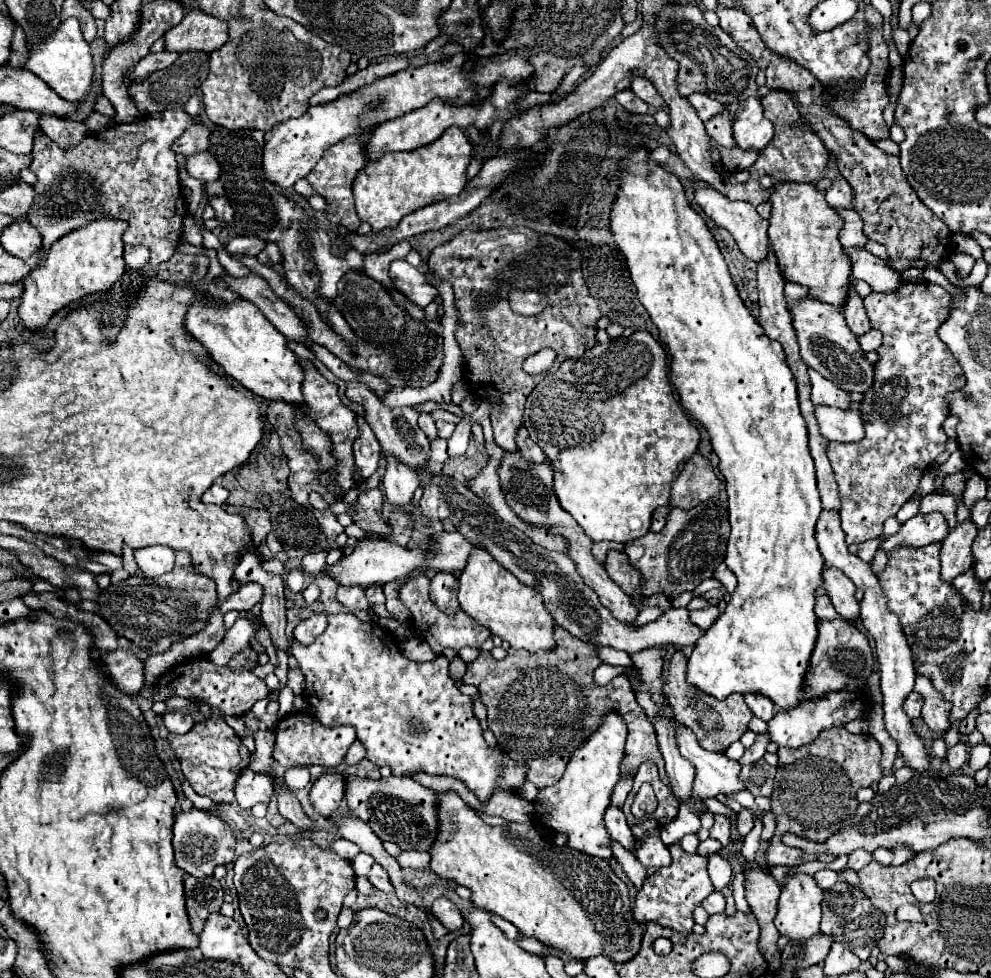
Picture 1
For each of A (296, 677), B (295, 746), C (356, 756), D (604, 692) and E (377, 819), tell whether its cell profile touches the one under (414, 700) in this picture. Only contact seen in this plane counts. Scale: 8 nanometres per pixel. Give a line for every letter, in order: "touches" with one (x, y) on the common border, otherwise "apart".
A: touches (304, 680)
B: touches (336, 726)
C: touches (363, 746)
D: touches (516, 761)
E: touches (401, 775)

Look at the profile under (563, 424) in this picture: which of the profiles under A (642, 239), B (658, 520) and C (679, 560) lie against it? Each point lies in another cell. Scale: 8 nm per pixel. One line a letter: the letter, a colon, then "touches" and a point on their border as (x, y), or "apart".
A: touches (675, 391)
B: touches (654, 511)
C: touches (637, 537)

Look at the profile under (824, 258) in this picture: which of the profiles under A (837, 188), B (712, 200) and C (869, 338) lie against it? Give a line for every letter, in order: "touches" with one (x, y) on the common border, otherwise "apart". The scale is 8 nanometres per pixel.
A: touches (827, 201)
B: touches (768, 236)
C: apart

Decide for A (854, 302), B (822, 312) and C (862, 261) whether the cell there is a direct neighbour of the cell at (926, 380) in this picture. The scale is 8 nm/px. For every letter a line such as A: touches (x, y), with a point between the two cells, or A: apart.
A: touches (866, 313)
B: touches (873, 379)
C: touches (888, 292)

